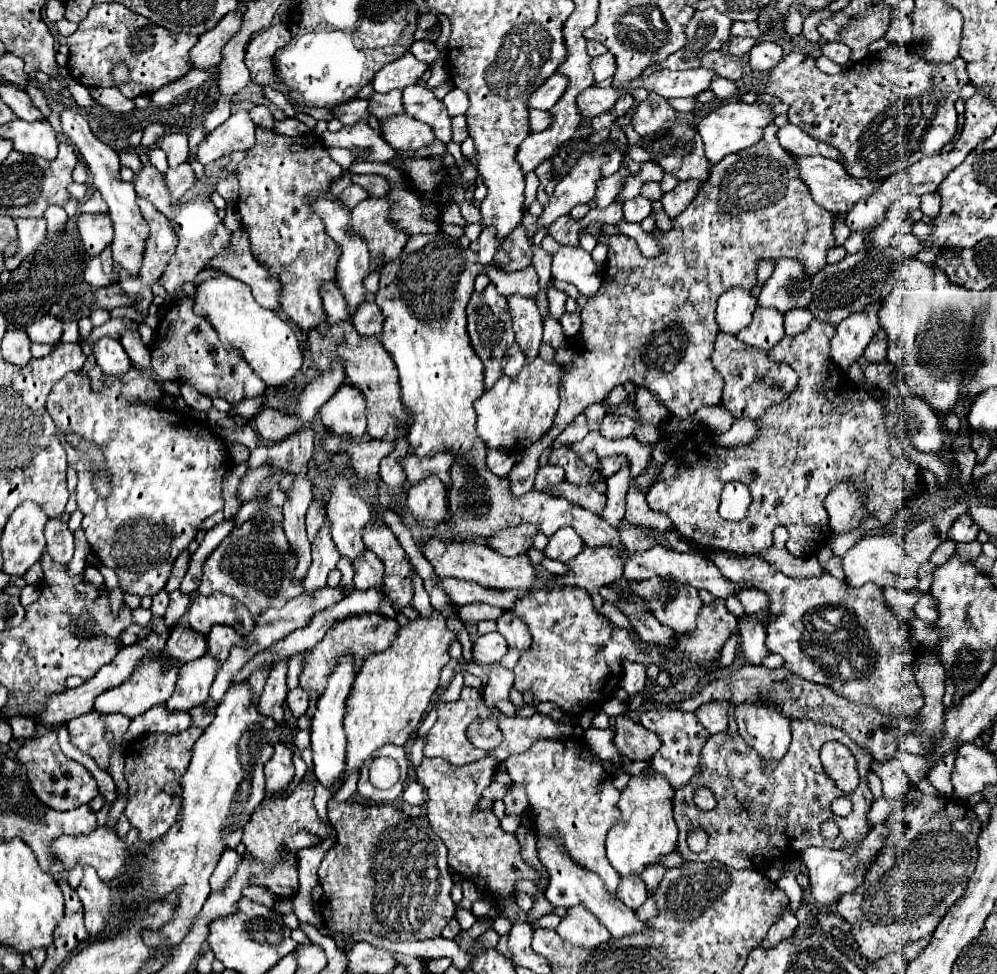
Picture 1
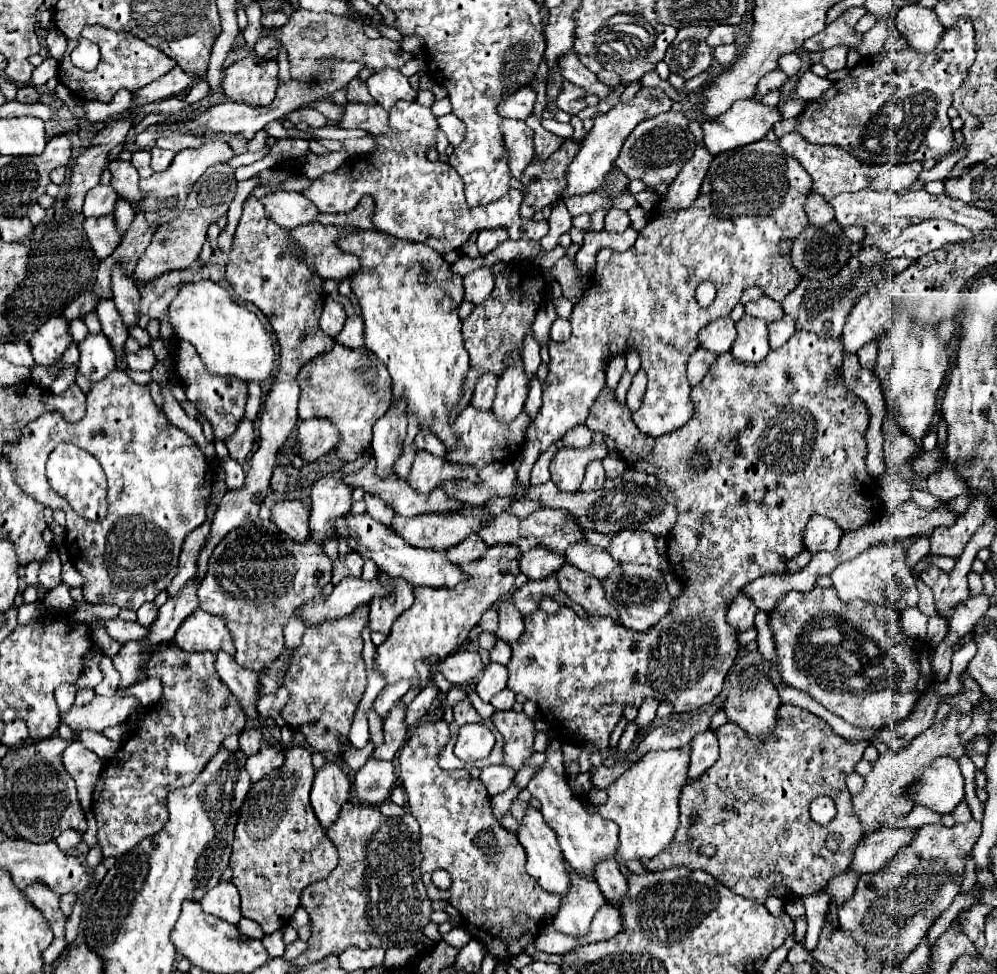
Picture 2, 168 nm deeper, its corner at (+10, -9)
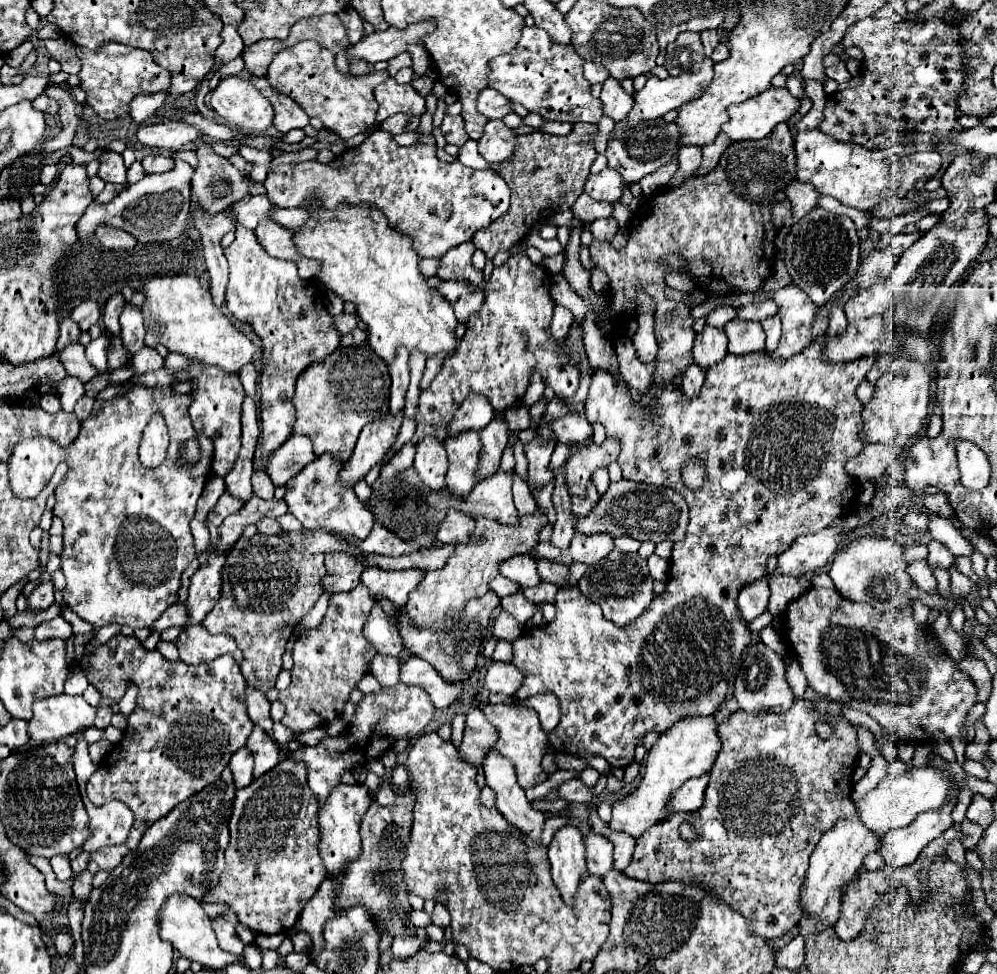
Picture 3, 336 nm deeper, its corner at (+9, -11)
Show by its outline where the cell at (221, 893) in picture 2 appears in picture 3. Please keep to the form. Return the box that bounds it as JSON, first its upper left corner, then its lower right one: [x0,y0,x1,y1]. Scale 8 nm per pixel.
[213,909,243,955]

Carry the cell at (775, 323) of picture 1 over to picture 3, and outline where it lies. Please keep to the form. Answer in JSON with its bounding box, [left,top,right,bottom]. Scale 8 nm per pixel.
[725,317,765,355]

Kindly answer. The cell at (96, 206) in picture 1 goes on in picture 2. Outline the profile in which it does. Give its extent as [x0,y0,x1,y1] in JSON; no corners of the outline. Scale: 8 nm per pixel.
[84,185,116,217]

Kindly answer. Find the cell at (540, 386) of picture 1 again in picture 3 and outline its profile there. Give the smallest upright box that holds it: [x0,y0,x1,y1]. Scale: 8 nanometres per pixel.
[445,431,481,499]

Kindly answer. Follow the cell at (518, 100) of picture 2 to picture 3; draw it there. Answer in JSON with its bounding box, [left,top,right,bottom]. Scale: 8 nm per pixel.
[477,87,511,119]

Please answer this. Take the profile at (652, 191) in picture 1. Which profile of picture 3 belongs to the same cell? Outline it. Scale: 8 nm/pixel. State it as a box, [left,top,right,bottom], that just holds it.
[571,193,613,225]

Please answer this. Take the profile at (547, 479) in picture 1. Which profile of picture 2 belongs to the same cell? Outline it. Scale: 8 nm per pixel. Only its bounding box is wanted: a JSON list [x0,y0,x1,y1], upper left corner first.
[530,445,556,485]

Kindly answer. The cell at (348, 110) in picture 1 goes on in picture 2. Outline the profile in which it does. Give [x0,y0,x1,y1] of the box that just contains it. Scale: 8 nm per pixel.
[288,107,328,127]

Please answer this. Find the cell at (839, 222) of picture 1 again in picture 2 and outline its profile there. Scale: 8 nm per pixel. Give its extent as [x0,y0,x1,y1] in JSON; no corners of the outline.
[804,193,834,227]

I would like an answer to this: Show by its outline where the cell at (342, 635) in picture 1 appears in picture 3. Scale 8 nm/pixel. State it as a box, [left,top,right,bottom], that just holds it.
[279,585,377,733]

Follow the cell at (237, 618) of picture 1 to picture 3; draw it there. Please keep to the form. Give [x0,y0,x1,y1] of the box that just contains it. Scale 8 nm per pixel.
[177,625,243,665]

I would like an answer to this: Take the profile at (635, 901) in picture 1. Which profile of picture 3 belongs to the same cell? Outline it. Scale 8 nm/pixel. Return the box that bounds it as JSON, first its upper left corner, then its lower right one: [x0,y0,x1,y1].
[585,831,613,877]

